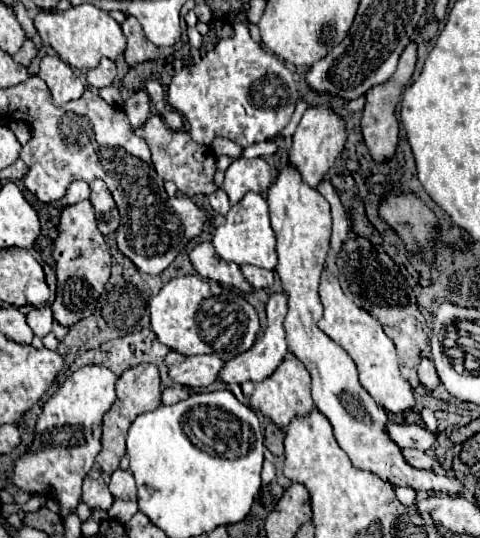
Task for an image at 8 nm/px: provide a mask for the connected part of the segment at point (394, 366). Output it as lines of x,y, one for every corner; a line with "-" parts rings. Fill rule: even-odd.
329,180
319,182
317,190
331,204
331,216
333,216
330,237
331,249
329,249
325,260
325,268
323,268
323,274
321,274
321,282
319,282
319,298
321,298
321,304
323,304
325,312
323,312
323,318
317,322
317,326
353,358
353,362
357,364
357,370
359,370
361,386
371,394
371,398
379,406
383,406
389,414
401,414
405,410
411,410
415,406
413,388
409,386
407,380
403,380
403,376
399,372
395,344
391,342
391,338
387,338
387,334
383,332
383,326
375,318
371,318
363,308
353,304
343,294
343,290
339,286
339,270
335,260
337,260
342,244
349,238
350,222
347,212
345,212
343,204
341,204
337,190
331,186

